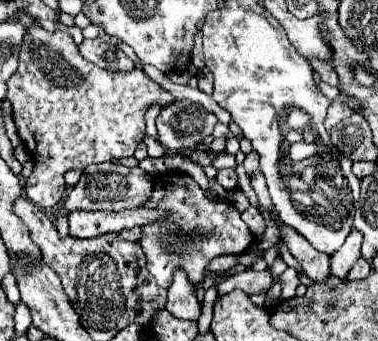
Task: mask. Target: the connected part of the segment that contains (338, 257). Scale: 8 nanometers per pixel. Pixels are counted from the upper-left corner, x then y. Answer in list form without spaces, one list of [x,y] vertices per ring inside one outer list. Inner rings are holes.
[[[354,228],[342,248],[330,256],[330,274],[338,278],[346,278],[354,262],[360,258],[360,244],[362,244],[362,234]]]

